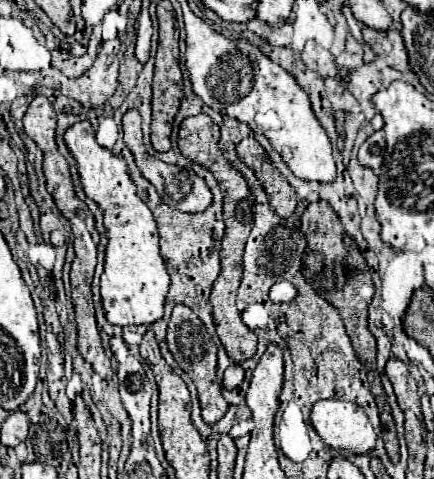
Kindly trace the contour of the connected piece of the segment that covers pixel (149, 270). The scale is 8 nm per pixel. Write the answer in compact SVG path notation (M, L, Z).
M89 120L73 124L65 132L65 142L77 160L85 194L103 208L103 224L109 236L105 252L105 272L101 276L101 298L105 316L115 326L151 324L163 318L163 304L169 290L169 274L159 254L159 232L153 212L139 198L137 186L129 176L127 162L103 148L95 140Z

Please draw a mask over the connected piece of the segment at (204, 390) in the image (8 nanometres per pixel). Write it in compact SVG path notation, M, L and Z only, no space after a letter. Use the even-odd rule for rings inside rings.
M175 304L167 328L167 346L177 360L177 364L189 374L193 384L197 386L199 392L199 402L201 402L201 416L207 424L215 424L223 418L227 412L227 402L221 394L221 384L217 380L217 346L213 338L209 336L205 324L199 320L199 316L185 304Z

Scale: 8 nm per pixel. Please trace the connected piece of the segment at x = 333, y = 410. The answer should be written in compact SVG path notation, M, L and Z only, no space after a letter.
M319 400L311 410L311 426L321 436L321 440L331 448L345 448L355 454L367 454L375 448L377 434L365 414L365 410L353 402L345 400Z

